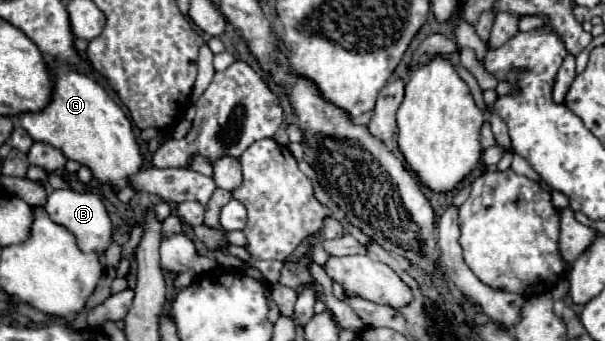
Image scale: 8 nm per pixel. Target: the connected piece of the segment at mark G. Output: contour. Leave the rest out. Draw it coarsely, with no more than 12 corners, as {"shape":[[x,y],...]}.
{"shape":[[54,63],[54,95],[22,113],[34,141],[114,193],[142,169],[126,113]]}

